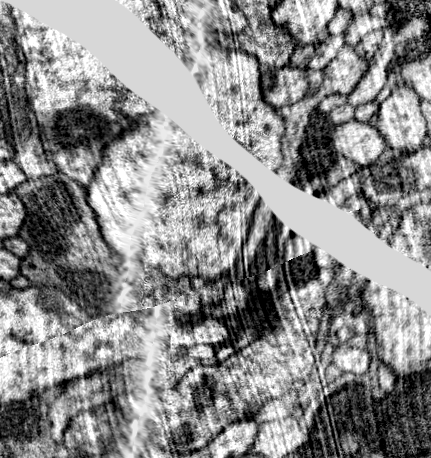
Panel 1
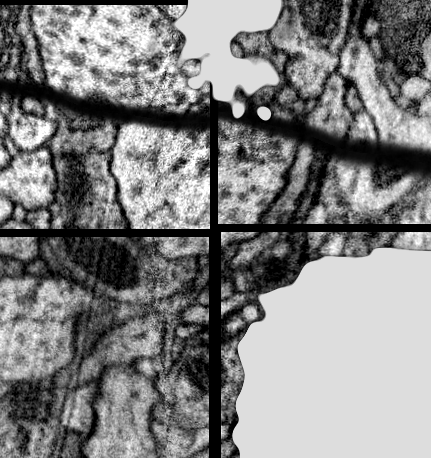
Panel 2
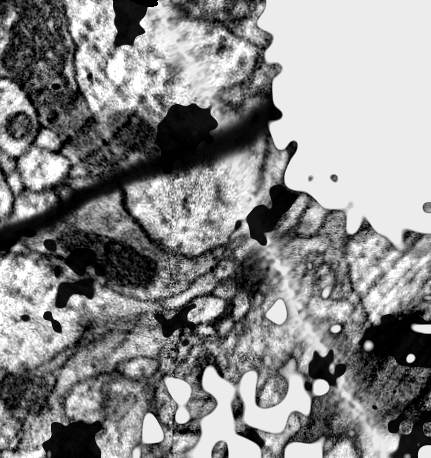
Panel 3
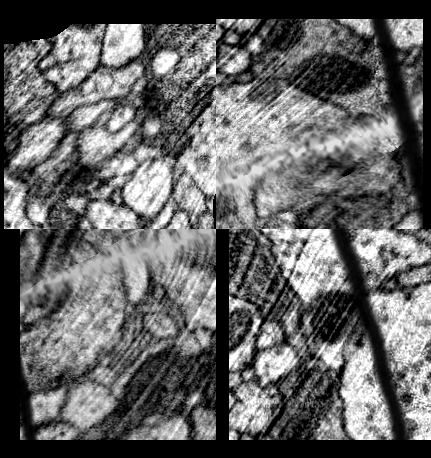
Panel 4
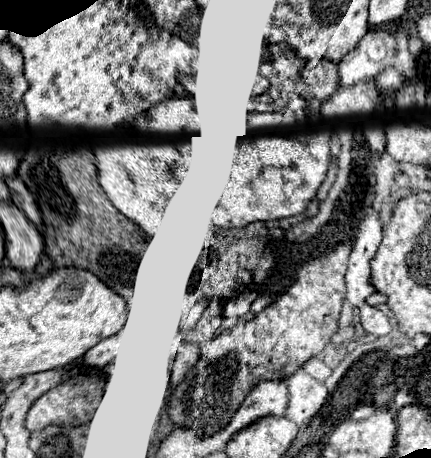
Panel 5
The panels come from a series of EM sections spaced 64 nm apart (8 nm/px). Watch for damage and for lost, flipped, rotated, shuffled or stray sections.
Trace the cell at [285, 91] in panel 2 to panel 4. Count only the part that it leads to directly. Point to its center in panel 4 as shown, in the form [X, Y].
[100, 86]

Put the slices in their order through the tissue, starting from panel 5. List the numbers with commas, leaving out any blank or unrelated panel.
5, 4, 1, 3, 2

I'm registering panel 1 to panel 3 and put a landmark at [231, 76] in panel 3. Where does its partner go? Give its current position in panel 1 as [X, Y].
[222, 27]

